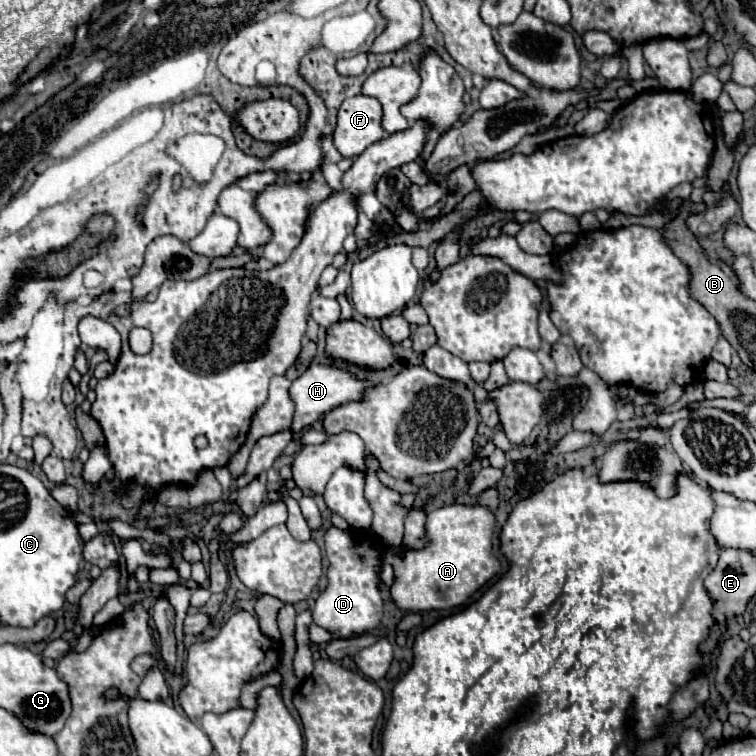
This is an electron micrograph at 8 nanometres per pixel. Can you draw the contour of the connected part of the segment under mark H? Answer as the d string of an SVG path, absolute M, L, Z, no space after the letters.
M312 364L302 376L298 376L292 382L292 386L288 390L290 392L290 398L294 402L294 416L292 416L292 422L290 422L290 430L294 434L298 434L302 428L310 426L314 420L322 418L326 412L334 410L336 406L342 406L342 404L352 402L352 400L360 400L370 386L372 386L370 382L356 380L348 372L344 372L340 368Z

